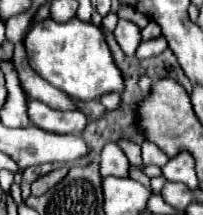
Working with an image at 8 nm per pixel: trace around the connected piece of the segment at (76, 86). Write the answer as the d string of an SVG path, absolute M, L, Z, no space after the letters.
M50 18L36 22L24 40L28 64L54 88L78 100L100 98L108 92L122 92L122 74L116 68L104 34L92 22L70 18L68 22L54 22Z

